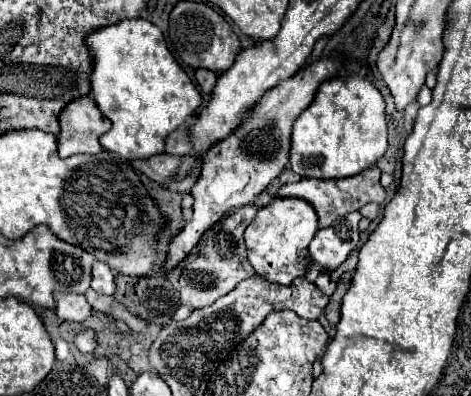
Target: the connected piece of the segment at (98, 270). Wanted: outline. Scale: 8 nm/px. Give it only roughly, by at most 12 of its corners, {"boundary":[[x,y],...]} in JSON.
{"boundary":[[95,261],[91,289],[103,295],[115,293],[115,275],[109,265]]}

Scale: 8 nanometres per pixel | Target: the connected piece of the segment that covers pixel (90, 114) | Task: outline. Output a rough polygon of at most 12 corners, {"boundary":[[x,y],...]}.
{"boundary":[[85,95],[59,115],[57,153],[99,153],[111,129]]}

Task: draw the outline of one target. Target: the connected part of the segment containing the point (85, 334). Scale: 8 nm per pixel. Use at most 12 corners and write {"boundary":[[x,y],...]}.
{"boundary":[[83,329],[75,337],[81,353],[93,353],[97,337],[93,329]]}

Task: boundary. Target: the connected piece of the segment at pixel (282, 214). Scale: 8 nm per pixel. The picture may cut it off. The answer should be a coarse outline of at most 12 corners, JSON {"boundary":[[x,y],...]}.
{"boundary":[[275,197],[245,229],[249,263],[291,285],[311,263],[317,213]]}

